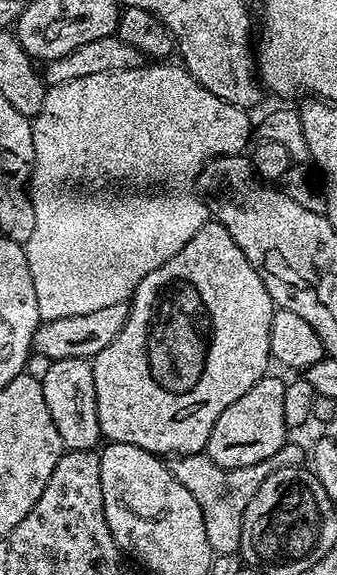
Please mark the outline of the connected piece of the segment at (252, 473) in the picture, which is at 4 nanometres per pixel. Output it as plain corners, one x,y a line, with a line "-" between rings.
290,440
280,448
280,452
276,452
276,456
248,468
220,468
220,464
216,464
205,452
177,455
169,463
169,467
174,478
180,480
180,484
184,484
184,488
188,488
192,496
196,496
196,504
200,504
200,512
204,516
204,532
208,532
210,549
215,555
221,555
239,553
244,508
248,508
248,500
256,496
266,477
281,466
300,466
303,462
304,450
294,440

